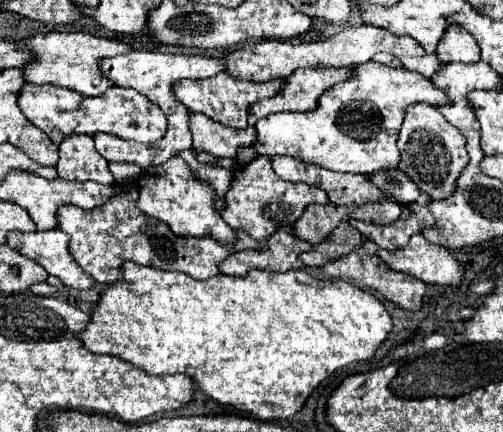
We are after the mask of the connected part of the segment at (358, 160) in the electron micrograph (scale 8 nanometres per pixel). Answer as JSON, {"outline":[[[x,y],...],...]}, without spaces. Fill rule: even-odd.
{"outline":[[[368,61],[354,69],[354,77],[348,83],[328,89],[320,97],[318,109],[310,113],[275,113],[260,119],[256,123],[258,143],[254,149],[260,155],[290,155],[342,173],[372,175],[384,169],[396,169],[400,163],[396,147],[398,131],[406,107],[414,103],[440,107],[440,103],[448,103],[448,97],[418,73]]]}

